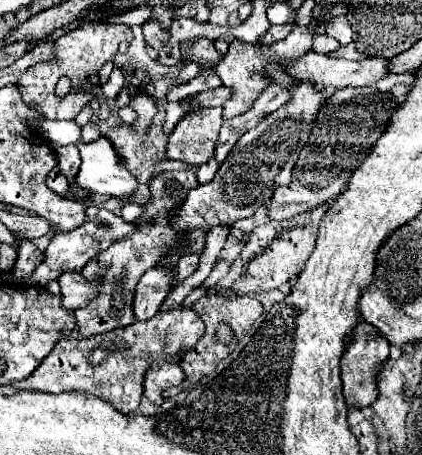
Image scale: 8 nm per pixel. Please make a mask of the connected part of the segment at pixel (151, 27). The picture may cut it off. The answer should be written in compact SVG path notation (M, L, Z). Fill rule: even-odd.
M153 21L153 23L143 23L141 27L143 27L143 37L145 37L145 41L147 41L149 47L161 49L163 45L169 43L169 37L171 37L169 29L165 31L163 25L159 25L157 21Z

